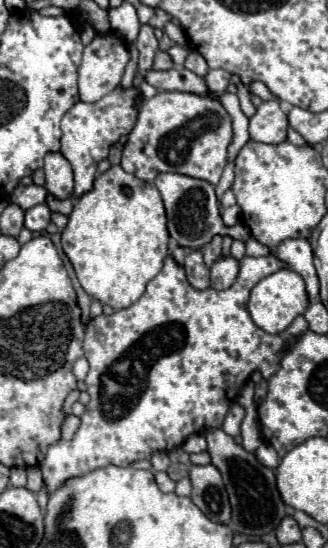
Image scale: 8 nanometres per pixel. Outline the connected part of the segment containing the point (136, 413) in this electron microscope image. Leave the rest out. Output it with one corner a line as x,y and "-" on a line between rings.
168,256
164,260
164,268
148,282
146,292
138,302
126,310
114,312
112,316
102,314
92,318
86,324
84,336
84,356
90,362
90,372
84,382
90,402
86,404
86,412
80,418
82,424
74,438
48,446
46,458
40,464
48,490
54,492
66,482
66,478
82,476
108,464
128,466
134,460
150,460
154,452
172,452
180,448
190,434
220,428
250,374
260,370
264,378
270,378
284,356
284,342
290,336
302,336
308,330
304,316
298,316
284,332
272,336
258,328
248,314
250,290
262,278
280,268
286,268
286,264
276,256
244,256
240,260
240,274
228,290
196,290
188,284
184,266
176,264
176,260

